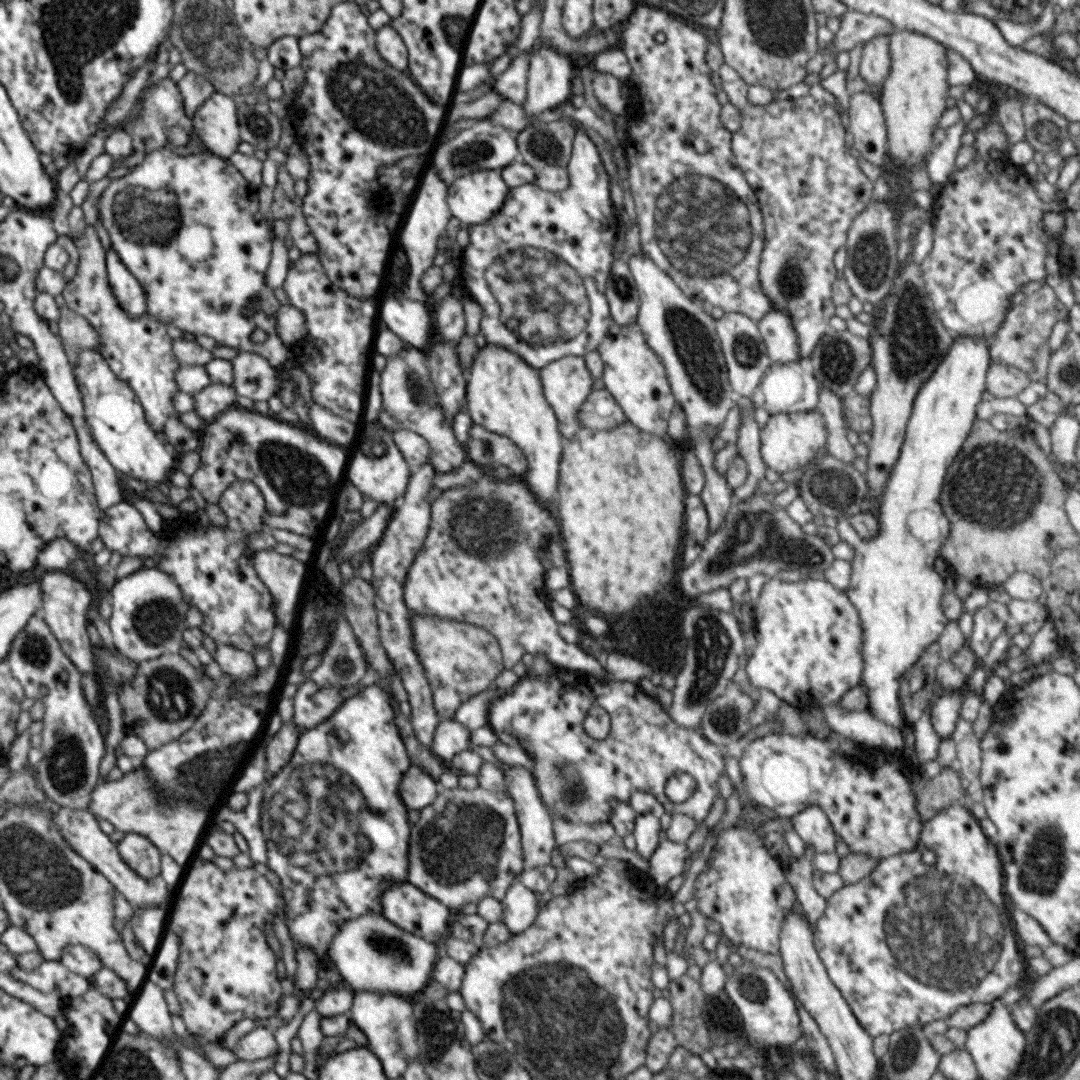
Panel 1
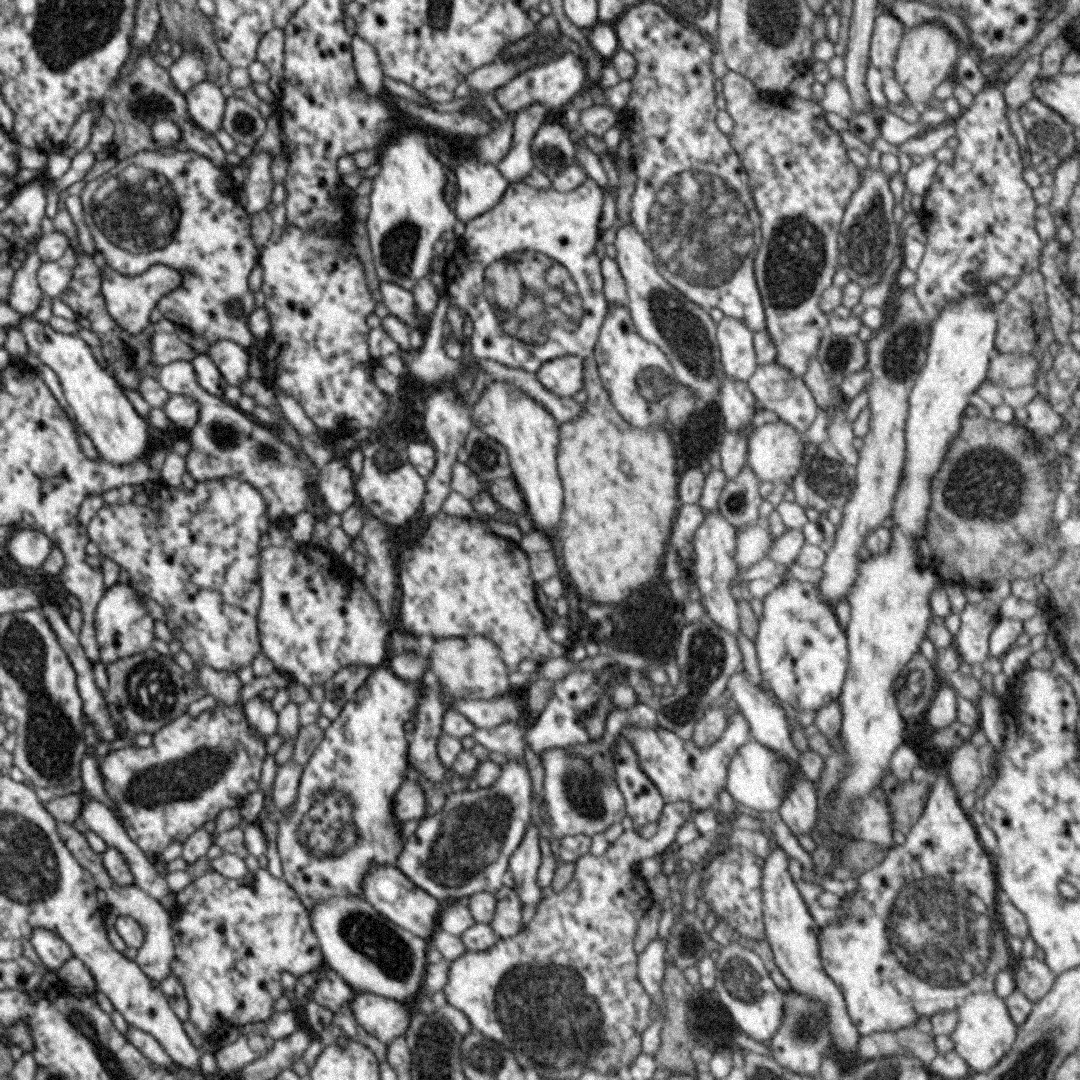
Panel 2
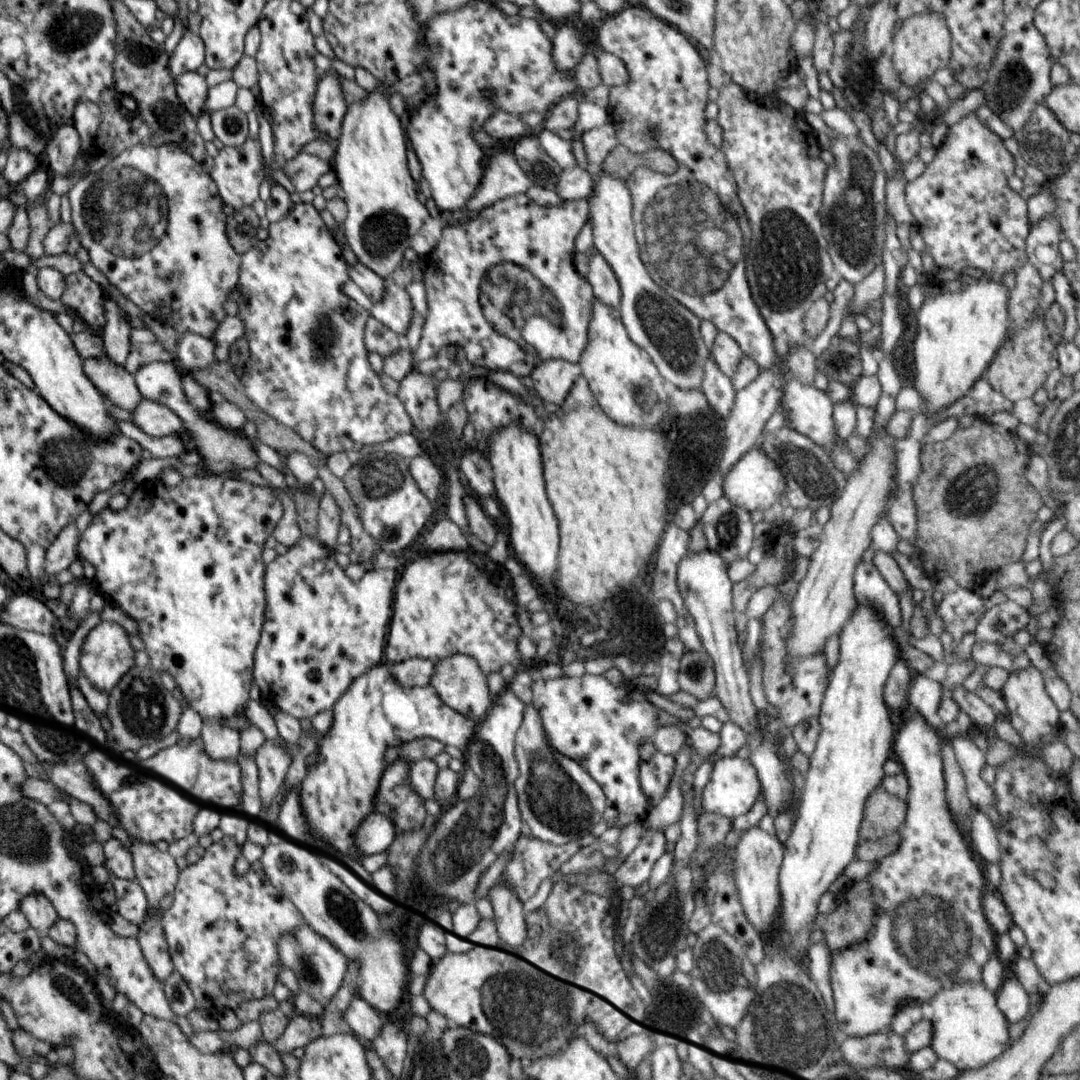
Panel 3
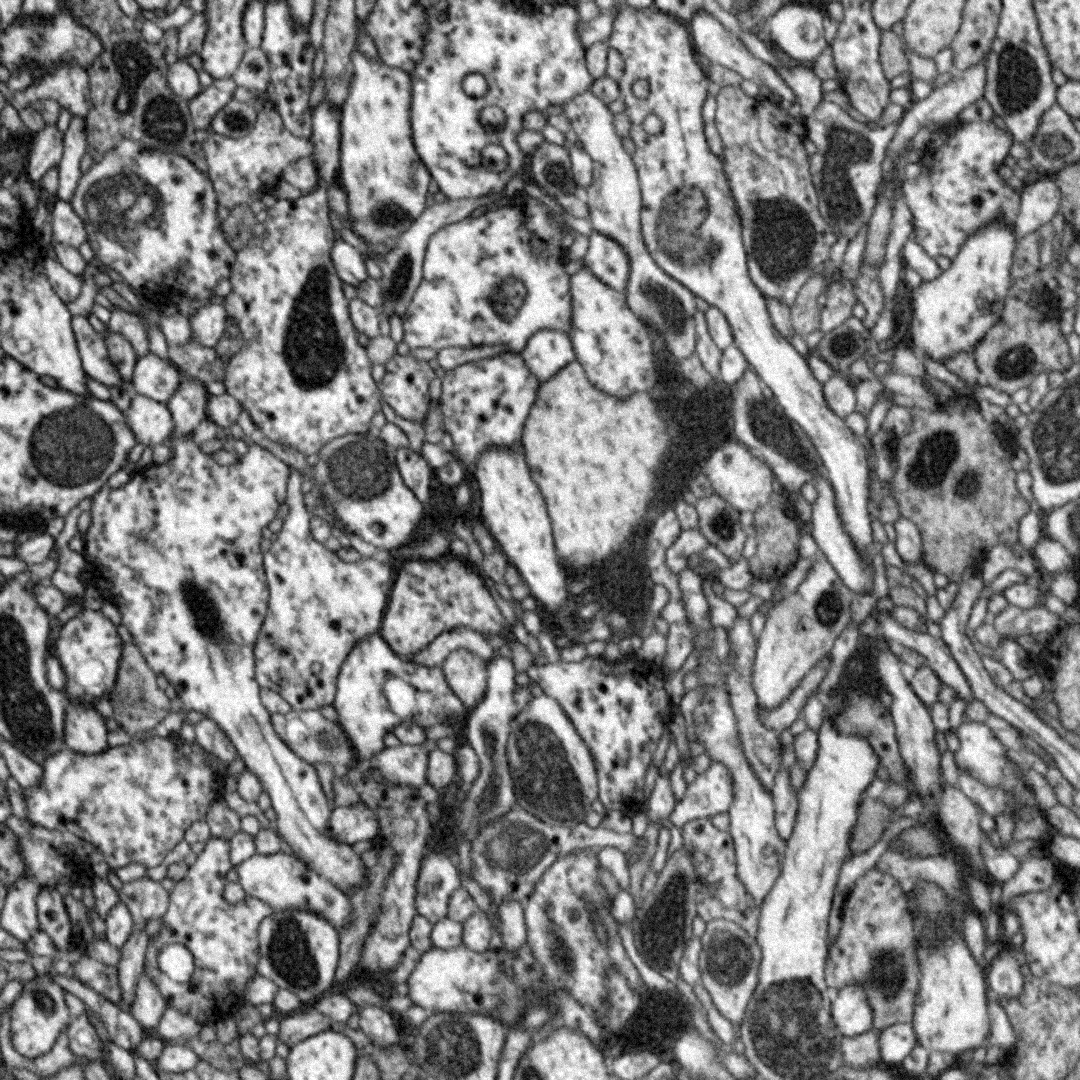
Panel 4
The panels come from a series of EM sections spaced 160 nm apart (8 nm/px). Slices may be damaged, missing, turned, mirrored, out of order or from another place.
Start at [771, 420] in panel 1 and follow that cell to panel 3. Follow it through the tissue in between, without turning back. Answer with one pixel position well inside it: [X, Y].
[755, 483]

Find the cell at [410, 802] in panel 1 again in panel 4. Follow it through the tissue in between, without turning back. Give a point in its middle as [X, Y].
[349, 825]

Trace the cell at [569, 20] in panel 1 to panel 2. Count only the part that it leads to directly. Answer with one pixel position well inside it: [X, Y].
[580, 0]

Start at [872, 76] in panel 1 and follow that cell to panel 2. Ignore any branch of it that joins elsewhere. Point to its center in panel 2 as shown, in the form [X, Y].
[888, 33]

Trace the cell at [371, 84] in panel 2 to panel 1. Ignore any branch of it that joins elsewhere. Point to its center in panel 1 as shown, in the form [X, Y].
[392, 48]

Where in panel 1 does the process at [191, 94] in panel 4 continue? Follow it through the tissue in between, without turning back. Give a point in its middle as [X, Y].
[216, 124]

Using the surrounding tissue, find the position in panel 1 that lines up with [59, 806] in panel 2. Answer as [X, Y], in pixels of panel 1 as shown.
[71, 810]

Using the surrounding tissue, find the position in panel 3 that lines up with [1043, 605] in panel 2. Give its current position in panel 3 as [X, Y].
[1037, 603]

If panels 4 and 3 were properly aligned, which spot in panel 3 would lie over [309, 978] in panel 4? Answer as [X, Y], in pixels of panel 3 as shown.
[311, 975]

